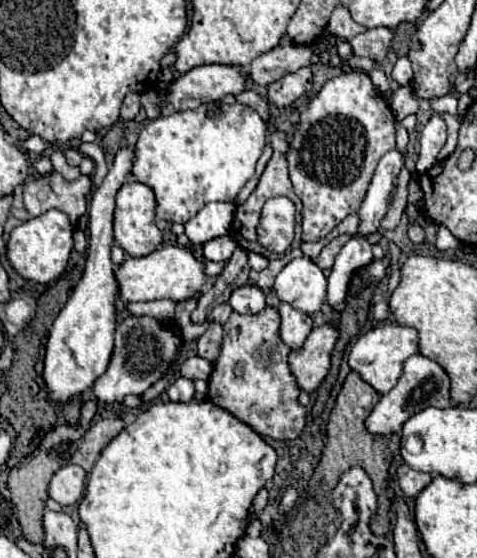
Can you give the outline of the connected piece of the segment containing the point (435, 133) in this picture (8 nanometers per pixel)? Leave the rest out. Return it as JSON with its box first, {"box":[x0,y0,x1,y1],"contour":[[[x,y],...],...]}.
{"box":[416,114,446,174],"contour":[[[432,114],[432,118],[428,120],[428,124],[420,134],[420,152],[416,162],[416,170],[420,174],[436,164],[436,154],[444,144],[446,144],[446,122],[442,120],[440,114]]]}

